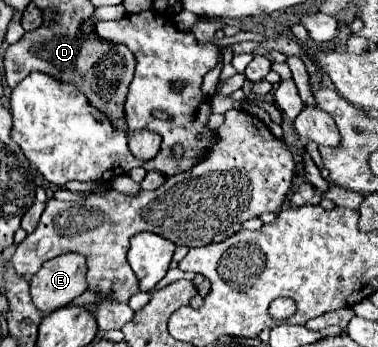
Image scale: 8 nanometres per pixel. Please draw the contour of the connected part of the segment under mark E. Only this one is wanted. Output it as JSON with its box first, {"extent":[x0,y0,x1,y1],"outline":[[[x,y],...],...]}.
{"extent":[31,254,87,314],"outline":[[[63,254],[41,266],[41,270],[31,278],[31,298],[35,308],[43,314],[51,314],[73,298],[87,290],[85,282],[87,264],[79,254]]]}

